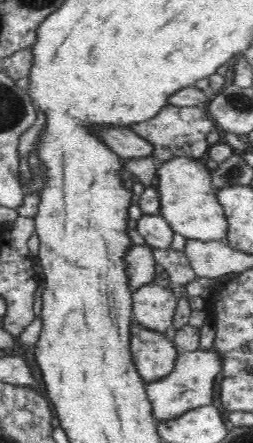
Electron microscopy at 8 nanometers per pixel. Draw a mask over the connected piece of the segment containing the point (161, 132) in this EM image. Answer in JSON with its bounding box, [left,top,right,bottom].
[130,105,217,161]

